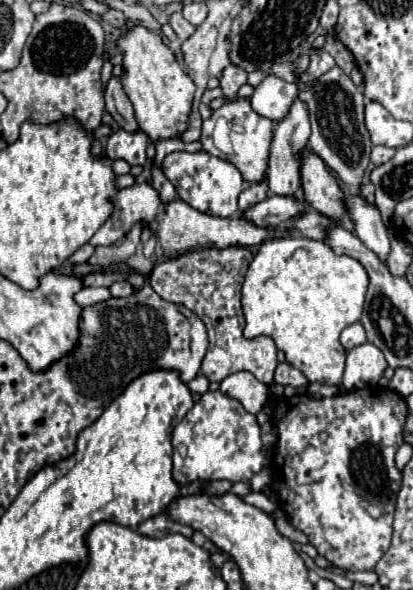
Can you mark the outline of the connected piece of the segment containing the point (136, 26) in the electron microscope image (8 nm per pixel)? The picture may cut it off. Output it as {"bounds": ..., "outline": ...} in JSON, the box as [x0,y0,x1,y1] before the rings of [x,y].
{"bounds":[117,22,195,142],"outline":[[[127,22],[127,26],[121,30],[121,38],[117,40],[117,48],[123,54],[121,86],[133,104],[141,130],[153,142],[159,138],[179,136],[187,128],[195,84],[183,72],[173,50],[157,32],[149,30],[141,22]]]}

